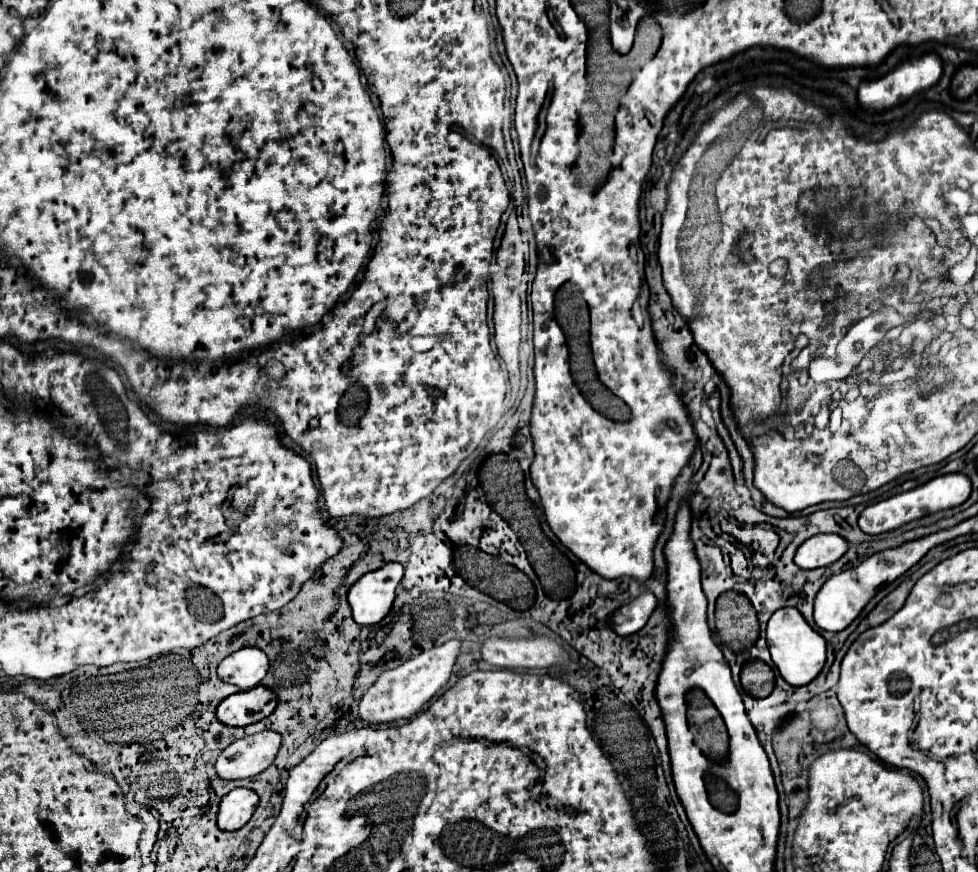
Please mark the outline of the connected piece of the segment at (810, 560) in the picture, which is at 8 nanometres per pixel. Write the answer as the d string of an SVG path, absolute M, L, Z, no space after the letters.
M839 535L809 537L795 553L795 565L803 569L827 567L847 553L847 541Z

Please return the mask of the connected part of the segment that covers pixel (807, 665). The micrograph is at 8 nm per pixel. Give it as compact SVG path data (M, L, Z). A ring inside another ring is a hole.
M783 607L769 619L767 645L781 677L793 687L811 683L825 665L825 651L827 651L825 639L805 621L805 617L795 607Z

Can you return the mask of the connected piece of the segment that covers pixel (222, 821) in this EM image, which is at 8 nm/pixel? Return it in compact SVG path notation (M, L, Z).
M233 789L227 793L219 805L219 829L237 831L241 829L255 813L259 805L259 795L251 789Z

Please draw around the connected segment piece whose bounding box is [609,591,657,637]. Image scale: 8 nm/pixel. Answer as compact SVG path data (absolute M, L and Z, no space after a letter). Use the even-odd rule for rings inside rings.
M645 591L635 601L623 605L621 609L617 609L609 617L609 627L615 629L621 637L627 637L627 635L639 631L643 627L643 623L647 623L647 619L653 613L655 605L657 605L655 595L649 593L649 591Z

